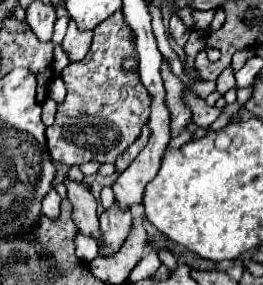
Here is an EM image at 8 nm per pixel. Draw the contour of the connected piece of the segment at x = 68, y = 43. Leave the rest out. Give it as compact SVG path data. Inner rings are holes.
M72 20L72 24L68 26L68 32L66 32L64 40L62 40L62 48L70 56L70 62L76 62L76 60L80 60L80 58L86 56L86 52L90 48L90 42L92 42L92 30L84 32Z

